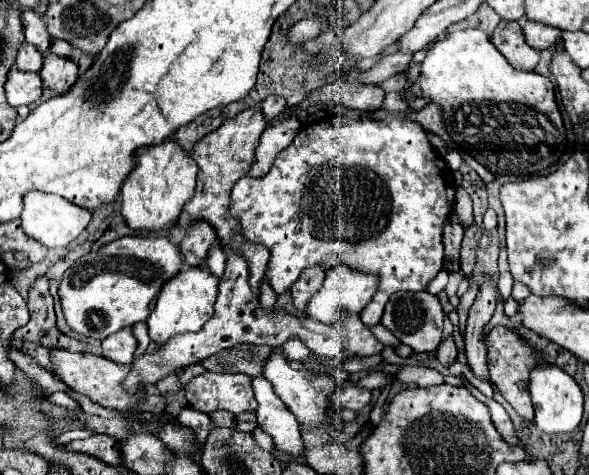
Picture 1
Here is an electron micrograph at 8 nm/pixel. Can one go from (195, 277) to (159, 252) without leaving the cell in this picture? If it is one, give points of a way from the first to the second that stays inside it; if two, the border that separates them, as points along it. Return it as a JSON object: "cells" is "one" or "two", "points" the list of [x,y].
{"cells":"two","points":[[159,295],[165,284],[168,284],[175,276],[180,275],[187,266]]}

